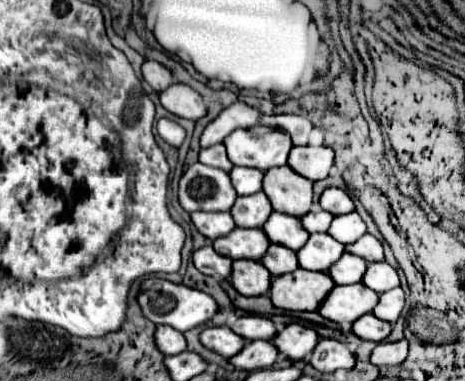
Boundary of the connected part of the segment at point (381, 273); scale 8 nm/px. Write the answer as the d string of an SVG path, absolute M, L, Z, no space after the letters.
M385 260L383 262L373 262L367 268L367 272L365 272L365 276L363 276L361 282L365 286L369 286L371 290L375 290L375 292L381 294L381 292L387 292L387 290L399 286L399 274Z

